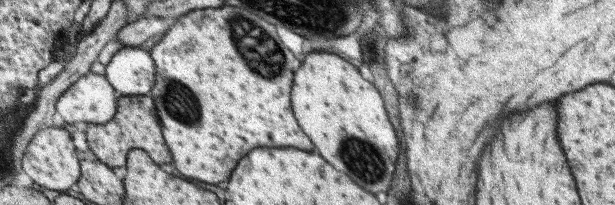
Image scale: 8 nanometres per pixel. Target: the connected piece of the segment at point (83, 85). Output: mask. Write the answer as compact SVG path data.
M90 72L58 99L57 112L69 124L106 124L118 114L120 95L109 78Z

